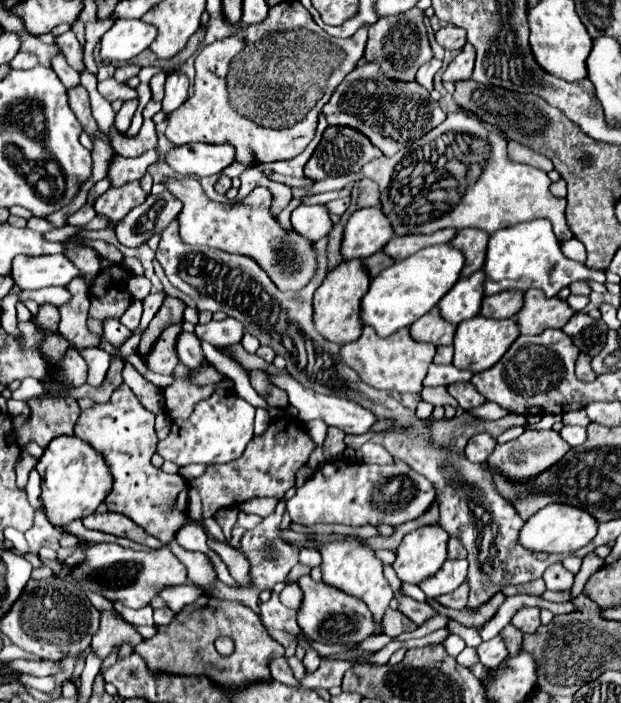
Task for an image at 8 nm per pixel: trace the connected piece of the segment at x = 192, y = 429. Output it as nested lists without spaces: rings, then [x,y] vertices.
[[[216,390],[210,398],[202,400],[190,418],[176,420],[172,424],[170,436],[166,440],[158,442],[158,454],[164,460],[176,462],[178,466],[188,464],[220,464],[220,462],[232,462],[236,460],[246,444],[254,436],[254,412],[256,408],[248,404],[244,398],[240,398],[234,390]]]

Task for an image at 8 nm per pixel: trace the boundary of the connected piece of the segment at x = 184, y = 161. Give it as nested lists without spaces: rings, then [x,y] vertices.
[[[184,144],[166,154],[166,162],[180,174],[212,176],[236,162],[230,144]]]

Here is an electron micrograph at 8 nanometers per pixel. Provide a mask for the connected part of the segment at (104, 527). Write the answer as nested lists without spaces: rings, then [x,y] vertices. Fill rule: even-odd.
[[[104,512],[104,514],[92,514],[86,516],[82,520],[82,524],[90,530],[100,530],[106,534],[114,534],[114,536],[122,536],[122,538],[130,538],[146,548],[158,548],[162,546],[160,540],[156,540],[154,536],[146,534],[144,528],[136,526],[128,516],[124,514],[116,514],[116,512]]]

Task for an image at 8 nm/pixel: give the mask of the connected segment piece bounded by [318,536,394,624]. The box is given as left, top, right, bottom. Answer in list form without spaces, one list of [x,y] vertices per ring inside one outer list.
[[[346,536],[346,538],[338,538],[334,542],[318,544],[318,552],[322,554],[322,580],[326,584],[332,584],[332,586],[348,592],[350,596],[364,600],[368,604],[368,608],[372,610],[374,620],[380,624],[384,610],[388,608],[390,600],[394,598],[394,592],[392,592],[388,580],[384,578],[384,564],[380,562],[380,558],[376,558],[374,550],[370,546],[366,546],[362,538]]]

